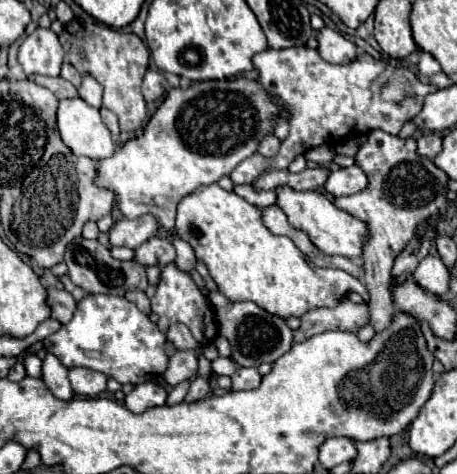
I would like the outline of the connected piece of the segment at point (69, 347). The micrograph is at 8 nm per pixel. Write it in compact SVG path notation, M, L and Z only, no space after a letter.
M86 295L78 301L70 323L62 325L42 343L44 349L56 355L68 369L86 367L100 371L106 377L116 379L120 385L154 381L168 387L164 381L164 371L168 367L168 355L164 351L166 335L126 297Z

